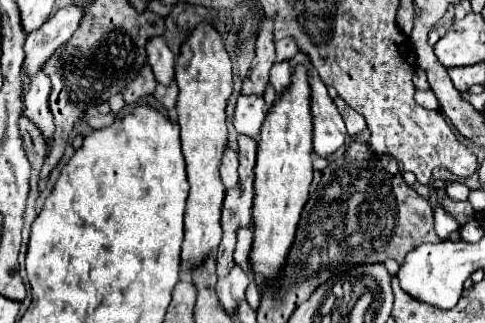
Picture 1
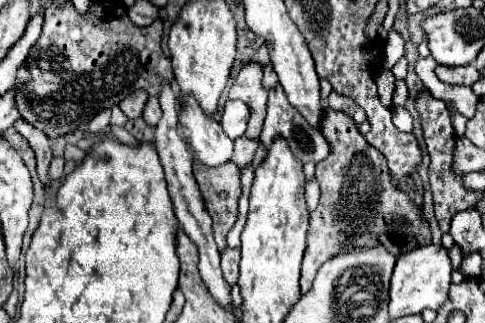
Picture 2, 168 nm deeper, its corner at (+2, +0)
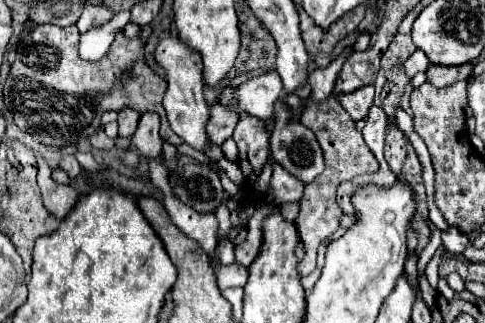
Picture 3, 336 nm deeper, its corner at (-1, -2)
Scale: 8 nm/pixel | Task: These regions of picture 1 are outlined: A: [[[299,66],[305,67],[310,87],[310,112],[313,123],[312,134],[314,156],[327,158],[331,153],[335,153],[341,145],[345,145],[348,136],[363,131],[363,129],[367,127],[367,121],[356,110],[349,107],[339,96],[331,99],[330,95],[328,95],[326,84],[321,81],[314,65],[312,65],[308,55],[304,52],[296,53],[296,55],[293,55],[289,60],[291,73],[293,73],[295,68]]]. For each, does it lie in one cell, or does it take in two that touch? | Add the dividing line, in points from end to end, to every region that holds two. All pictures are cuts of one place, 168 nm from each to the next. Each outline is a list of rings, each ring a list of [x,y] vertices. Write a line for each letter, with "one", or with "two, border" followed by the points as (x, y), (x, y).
A: two, border (333, 99), (344, 123), (347, 136)

